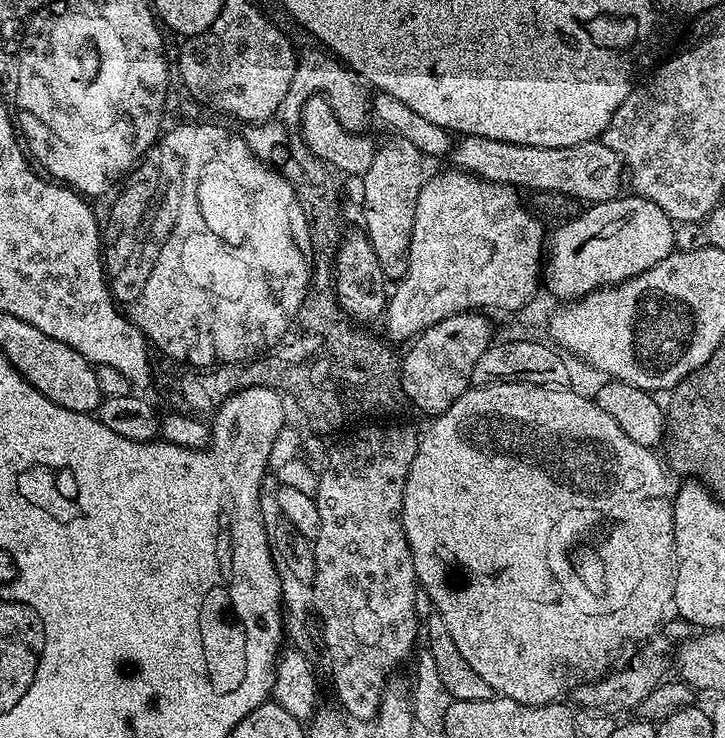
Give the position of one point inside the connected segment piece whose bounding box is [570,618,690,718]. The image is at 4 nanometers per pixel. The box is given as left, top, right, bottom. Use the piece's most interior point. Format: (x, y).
(615, 692)

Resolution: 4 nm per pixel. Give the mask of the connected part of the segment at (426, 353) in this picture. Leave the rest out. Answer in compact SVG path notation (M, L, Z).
M479 311L459 312L430 326L407 345L400 385L418 413L438 417L470 387L474 362L494 343L492 324L484 316Z

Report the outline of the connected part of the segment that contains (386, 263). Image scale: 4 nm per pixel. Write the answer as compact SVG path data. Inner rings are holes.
M389 135L384 145L372 155L370 170L364 172L365 202L362 219L372 229L370 244L374 246L374 258L389 281L399 282L406 274L410 258L410 234L414 234L414 210L418 210L418 194L426 179L426 157L413 143L399 135Z

